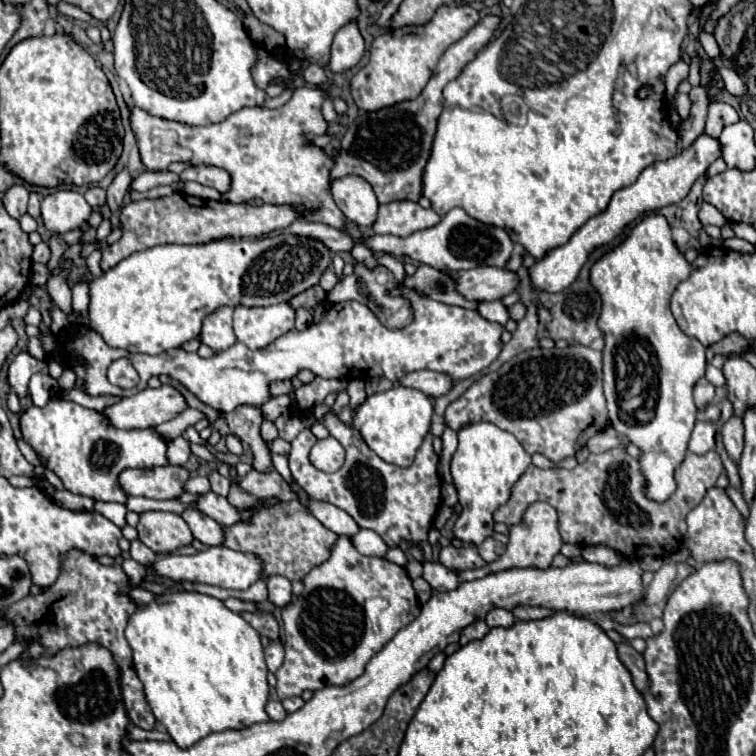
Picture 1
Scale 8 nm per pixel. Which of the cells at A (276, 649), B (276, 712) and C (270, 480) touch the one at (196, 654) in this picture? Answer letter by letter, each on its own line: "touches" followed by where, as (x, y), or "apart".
A: touches (265, 660)
B: touches (265, 710)
C: apart

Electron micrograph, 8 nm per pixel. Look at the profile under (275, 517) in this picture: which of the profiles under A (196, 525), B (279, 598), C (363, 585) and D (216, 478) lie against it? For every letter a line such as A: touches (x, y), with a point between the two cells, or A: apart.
A: touches (223, 535)
B: touches (279, 575)
C: touches (322, 561)
D: touches (229, 487)

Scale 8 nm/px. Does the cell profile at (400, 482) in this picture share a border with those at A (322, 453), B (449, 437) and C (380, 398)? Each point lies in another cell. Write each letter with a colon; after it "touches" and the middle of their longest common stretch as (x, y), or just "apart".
A: touches (322, 469)
B: touches (438, 469)
C: touches (381, 457)

